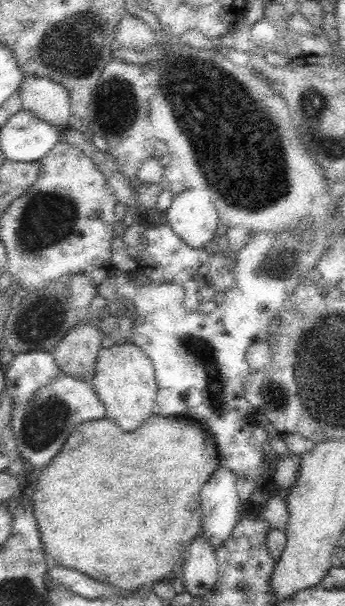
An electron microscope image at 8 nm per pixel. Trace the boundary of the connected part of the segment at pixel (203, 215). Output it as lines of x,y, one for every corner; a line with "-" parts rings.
203,188
177,193
166,211
167,224
191,248
207,246
221,225
211,193

